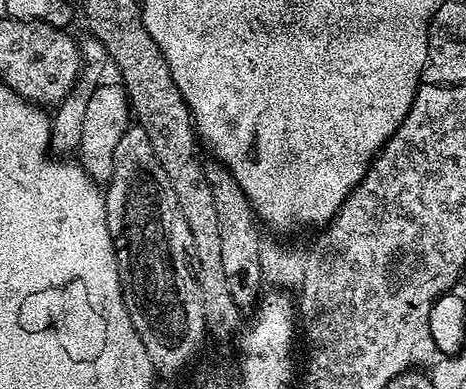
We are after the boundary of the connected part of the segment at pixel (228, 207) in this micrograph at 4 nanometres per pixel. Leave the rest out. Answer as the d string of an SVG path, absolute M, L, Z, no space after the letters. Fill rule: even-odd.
M211 160L204 165L203 171L205 180L209 180L209 189L213 191L213 208L217 211L217 224L221 235L221 265L225 267L229 292L233 292L233 300L239 305L240 311L247 312L258 303L265 286L259 261L261 226L256 219L255 210L241 192L237 180L233 180L233 176L225 167Z

